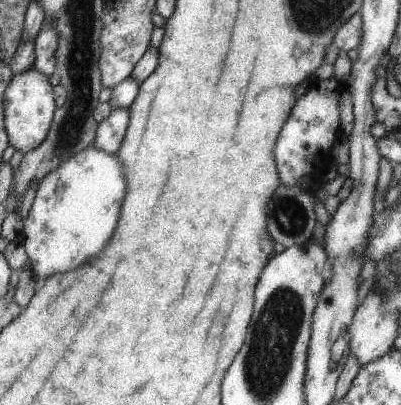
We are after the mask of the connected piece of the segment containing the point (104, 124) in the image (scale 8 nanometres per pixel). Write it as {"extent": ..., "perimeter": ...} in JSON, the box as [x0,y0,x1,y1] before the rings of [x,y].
{"extent":[92,109,128,153],"perimeter":[[[111,109],[104,121],[97,122],[92,145],[104,153],[116,153],[128,125],[128,109]]]}

